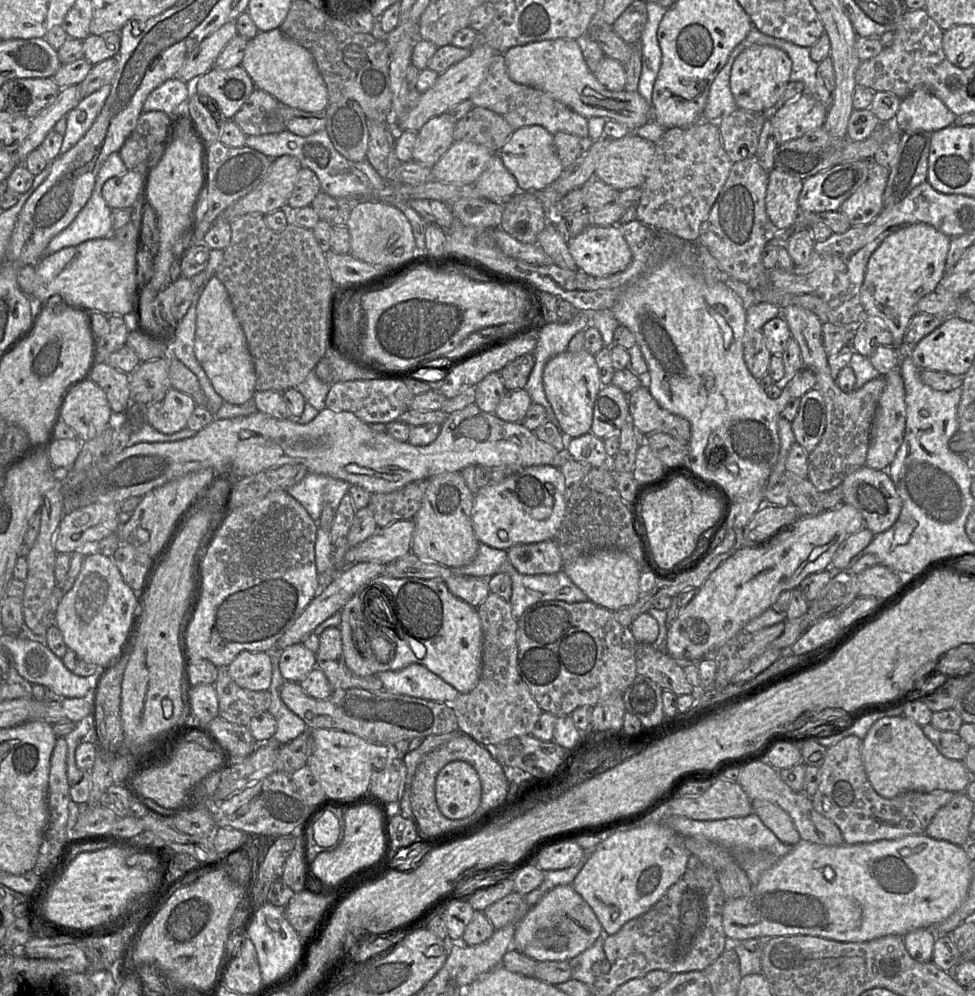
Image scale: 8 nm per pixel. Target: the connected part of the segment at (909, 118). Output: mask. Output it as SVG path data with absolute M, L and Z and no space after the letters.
M919 88L901 99L895 121L902 132L935 132L954 125L956 115L930 91Z

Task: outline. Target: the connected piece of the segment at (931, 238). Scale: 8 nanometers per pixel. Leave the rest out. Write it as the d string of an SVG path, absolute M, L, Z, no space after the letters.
M916 223L887 236L870 256L863 284L861 302L864 316L883 323L891 332L893 345L903 349L903 338L911 319L917 314L917 303L934 292L945 275L951 238L934 227Z

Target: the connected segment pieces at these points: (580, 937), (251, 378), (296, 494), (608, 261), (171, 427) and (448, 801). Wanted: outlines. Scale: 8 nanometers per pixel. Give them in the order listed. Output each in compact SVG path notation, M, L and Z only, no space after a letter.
M571 885L548 891L517 923L513 948L537 962L569 961L606 933L587 902Z
M216 275L209 278L196 307L194 353L223 401L241 405L253 398L256 391L254 361L230 296Z
M308 472L299 483L288 488L287 493L306 509L313 521L318 522L323 503L328 502L337 510L350 486L342 479Z
M592 225L567 243L577 267L594 277L621 272L632 260L631 250L618 225Z
M170 388L161 401L139 404L142 406L143 422L164 434L173 434L186 428L196 405L190 395L174 388Z
M455 760L446 764L435 781L435 798L440 812L448 819L463 819L480 805L481 781L467 762Z

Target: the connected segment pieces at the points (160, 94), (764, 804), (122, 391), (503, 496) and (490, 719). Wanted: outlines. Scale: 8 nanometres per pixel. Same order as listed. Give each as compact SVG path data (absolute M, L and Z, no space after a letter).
M176 78L169 79L153 90L143 104L143 113L163 111L170 116L181 109L191 96L192 83L186 83Z
M751 800L753 812L763 824L784 844L793 847L800 840L790 816L779 806L766 800Z
M98 363L93 369L91 380L104 390L114 413L126 411L130 401L130 388L125 374L107 363Z
M558 467L524 468L500 483L489 483L474 494L472 526L479 543L507 551L517 544L552 540L566 512L565 479Z
M490 593L477 607L477 613L483 633L480 678L473 690L459 694L450 705L459 731L492 748L507 739L530 735L543 711L518 672L517 621L512 616L509 602Z

